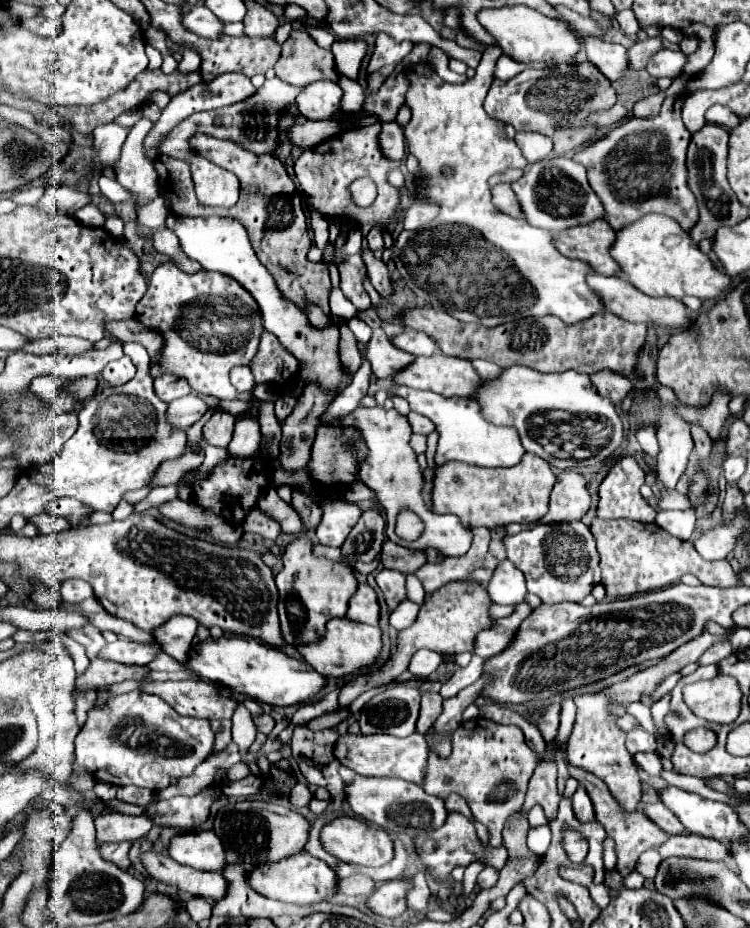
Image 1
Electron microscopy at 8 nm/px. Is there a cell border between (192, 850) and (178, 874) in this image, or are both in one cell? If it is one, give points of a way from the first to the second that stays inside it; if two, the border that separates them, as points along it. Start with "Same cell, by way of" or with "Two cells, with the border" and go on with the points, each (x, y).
Two cells, with the border (169, 856), (171, 856), (175, 861), (178, 861), (183, 865), (188, 865), (189, 867), (194, 867), (195, 869), (200, 869), (203, 871), (224, 872)

